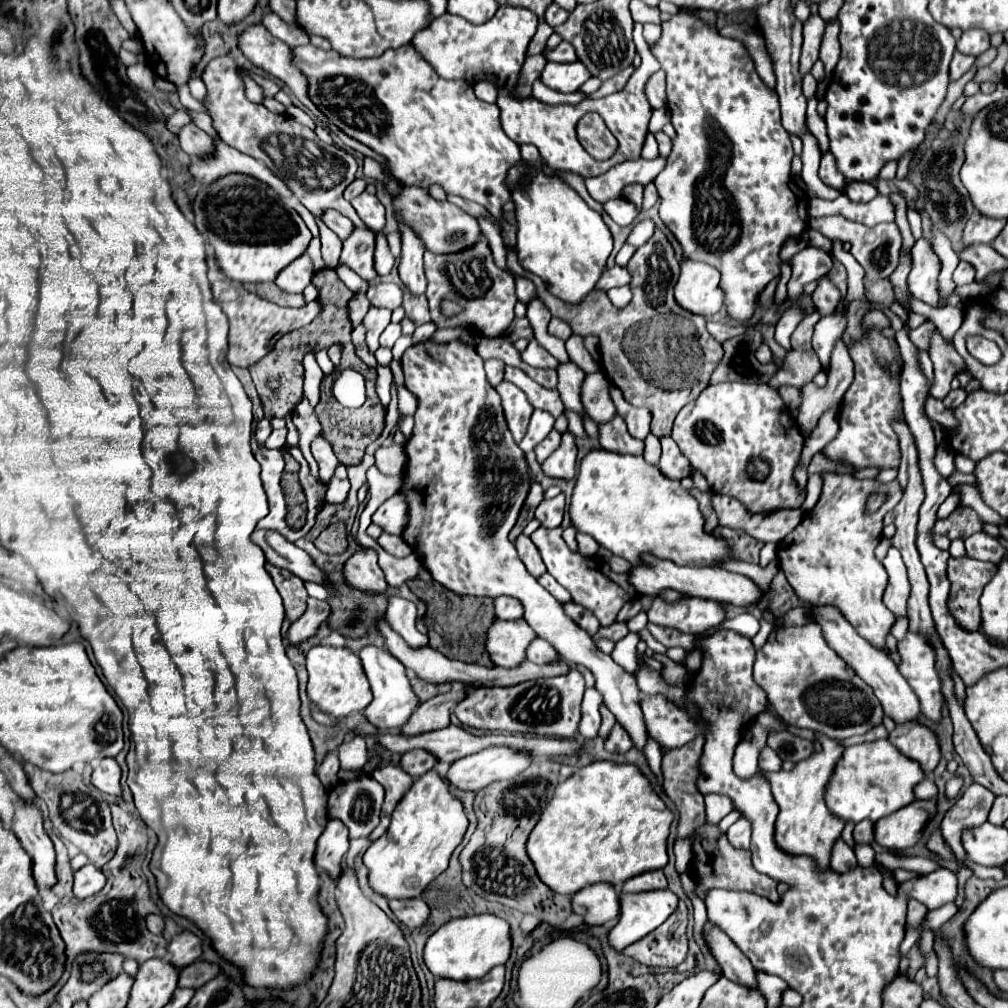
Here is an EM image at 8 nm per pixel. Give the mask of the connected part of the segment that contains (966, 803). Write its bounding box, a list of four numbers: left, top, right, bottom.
[942,782,996,860]

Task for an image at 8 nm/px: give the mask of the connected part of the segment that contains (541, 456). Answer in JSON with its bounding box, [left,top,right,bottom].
[534,430,560,464]

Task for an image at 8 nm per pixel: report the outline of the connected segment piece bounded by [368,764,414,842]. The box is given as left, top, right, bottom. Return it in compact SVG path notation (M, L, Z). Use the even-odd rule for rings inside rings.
M386 764L386 766L380 766L378 770L374 770L372 772L372 776L384 786L384 790L386 790L386 798L384 798L384 806L382 806L382 822L380 822L380 826L368 836L368 840L378 840L386 830L388 830L388 826L390 826L390 816L392 816L392 812L394 812L394 808L396 808L396 804L400 802L400 798L406 794L406 790L412 786L412 776L410 774L406 774L400 766L390 766L390 764Z

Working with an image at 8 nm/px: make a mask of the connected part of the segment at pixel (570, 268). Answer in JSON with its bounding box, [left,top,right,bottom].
[512,144,612,304]

